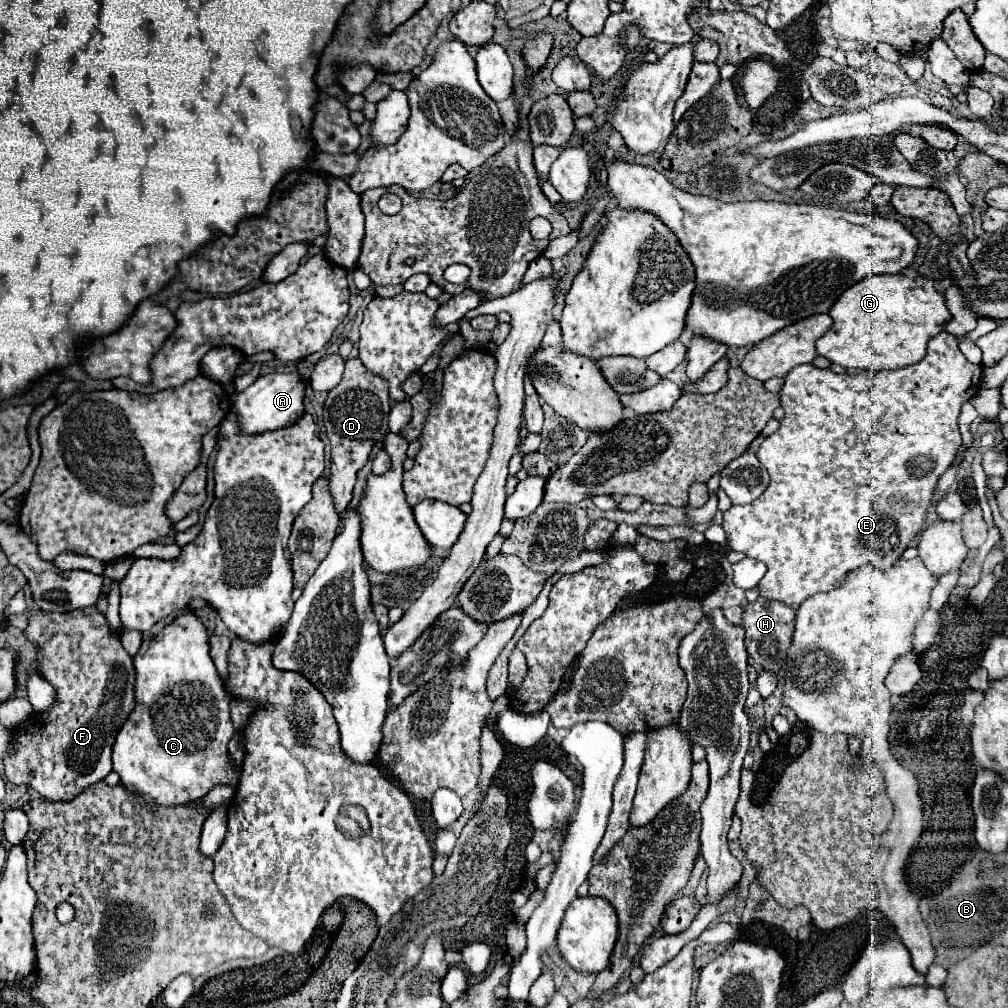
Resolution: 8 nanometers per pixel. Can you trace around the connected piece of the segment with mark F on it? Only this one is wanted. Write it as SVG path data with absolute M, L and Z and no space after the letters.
M95 607L77 609L71 613L29 613L25 637L37 645L39 671L43 679L55 687L57 701L51 709L33 713L17 729L13 747L3 759L5 777L13 785L31 787L47 801L71 801L89 785L103 781L111 773L111 747L125 719L133 711L133 659L123 649L119 635L111 631L105 615Z

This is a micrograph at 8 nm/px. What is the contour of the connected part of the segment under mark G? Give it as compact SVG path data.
M871 275L849 287L837 303L831 307L833 317L831 329L819 337L815 349L821 357L831 363L853 367L853 369L899 369L913 365L925 357L925 347L939 331L945 329L951 313L945 307L945 297L937 293L933 281L927 277L907 277L907 275Z

